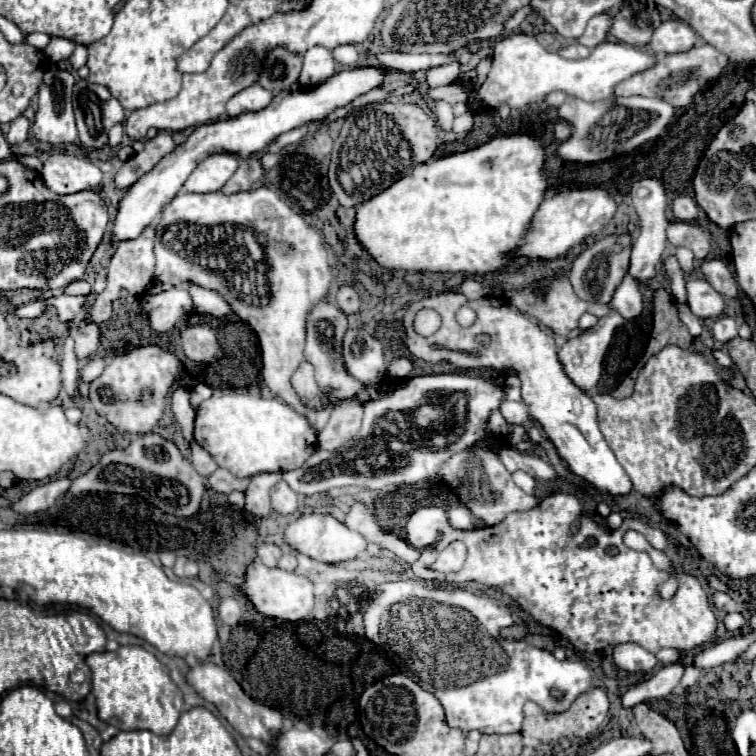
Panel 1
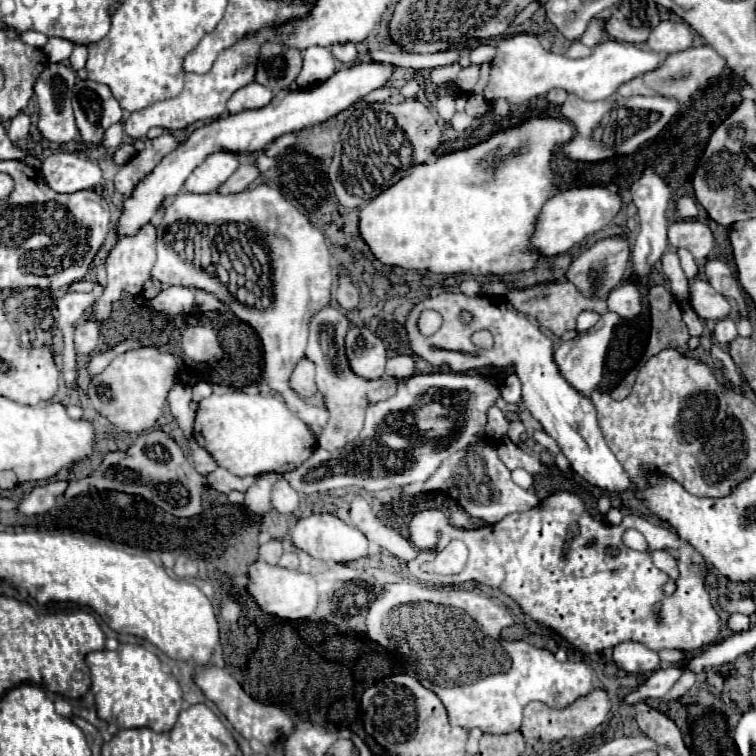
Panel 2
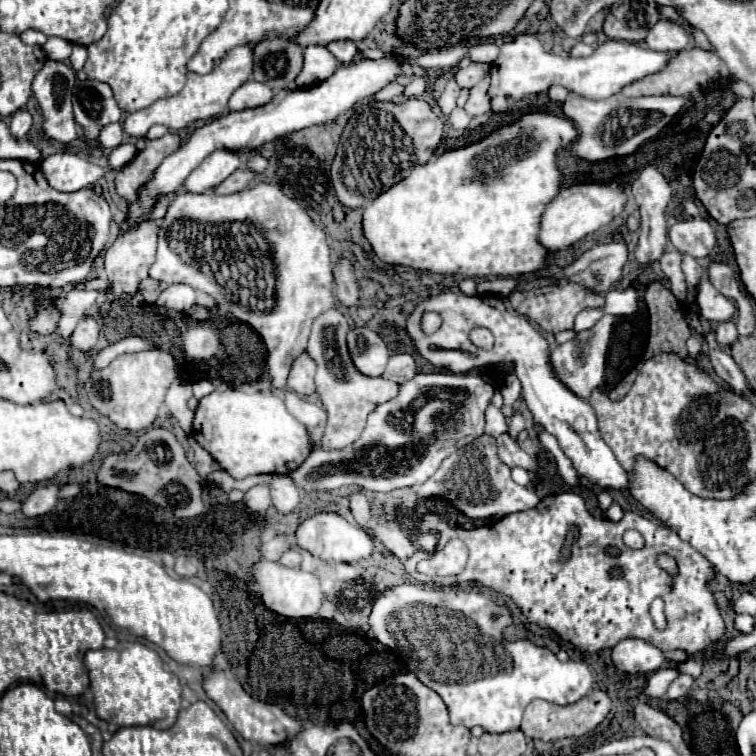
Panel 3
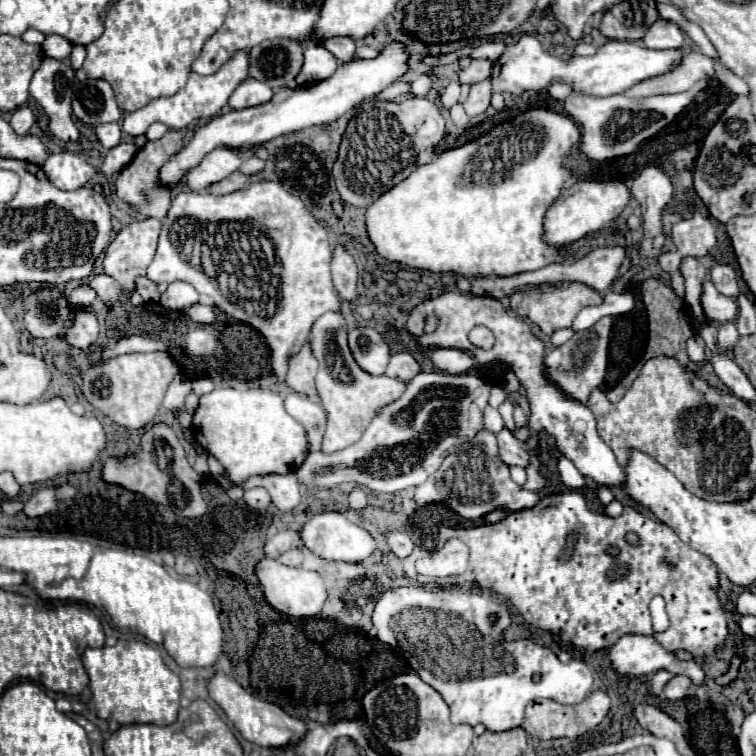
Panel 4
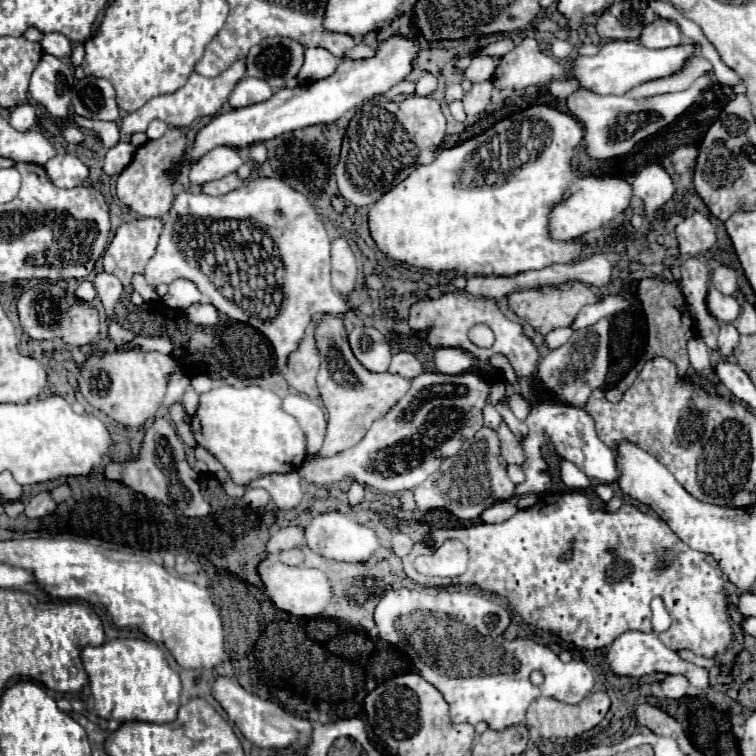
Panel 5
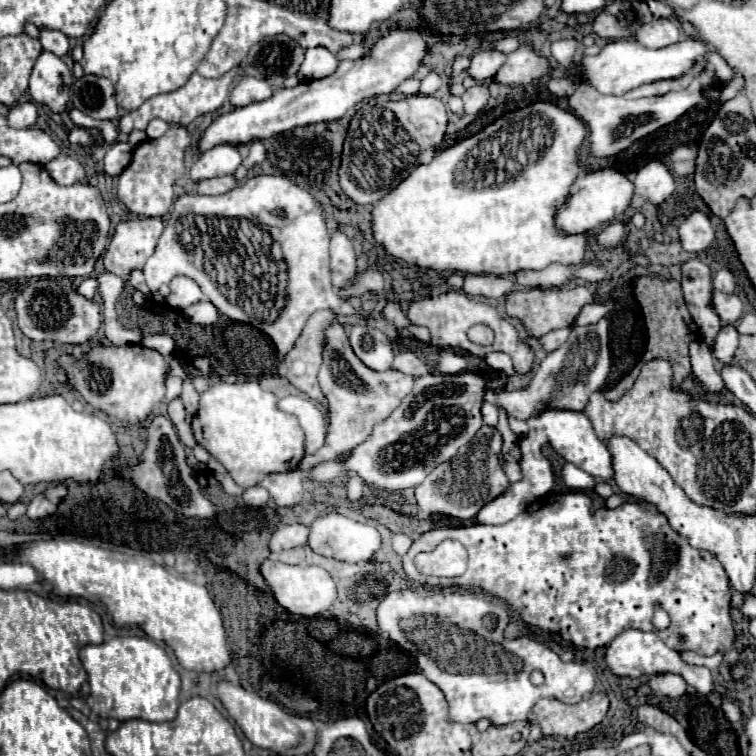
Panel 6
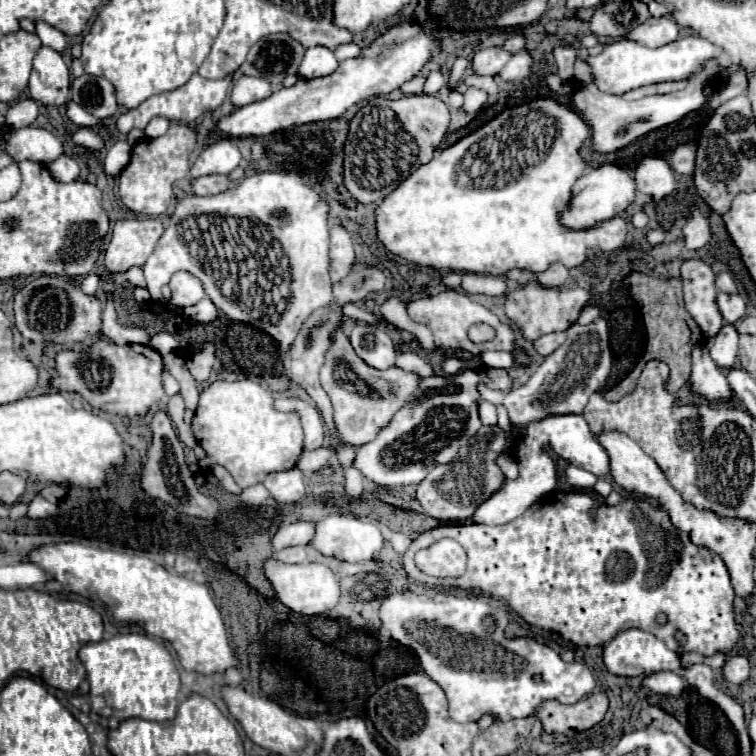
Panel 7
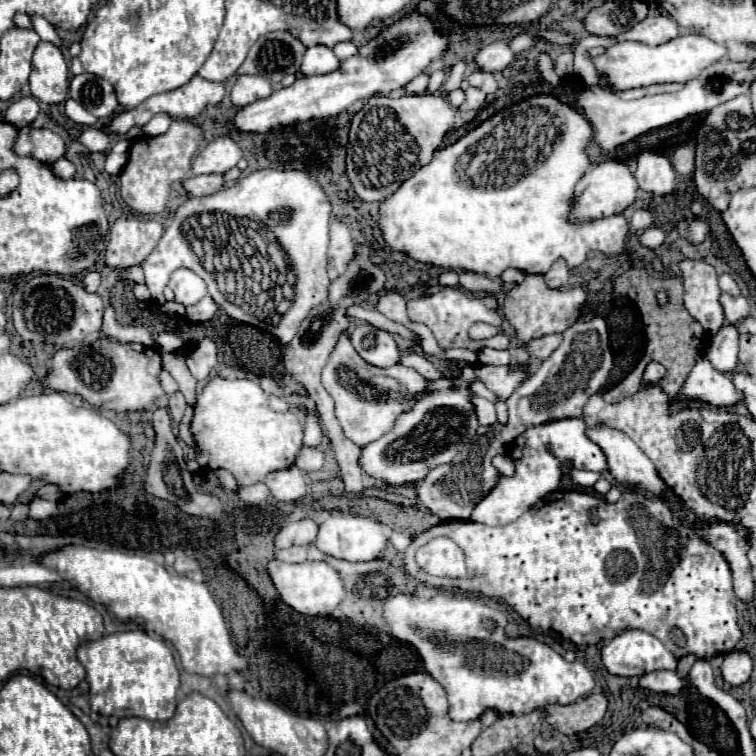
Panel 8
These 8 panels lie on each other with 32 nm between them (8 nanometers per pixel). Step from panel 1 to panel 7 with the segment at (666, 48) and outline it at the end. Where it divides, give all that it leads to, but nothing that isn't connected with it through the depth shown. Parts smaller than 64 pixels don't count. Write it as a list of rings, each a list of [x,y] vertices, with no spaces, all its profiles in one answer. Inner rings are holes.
[[[650,16],[646,22],[632,28],[624,38],[636,40],[636,42],[650,46],[650,48],[656,48],[656,46],[664,46],[672,40],[678,40],[680,38],[680,26],[674,22],[672,16],[660,16],[660,18]]]

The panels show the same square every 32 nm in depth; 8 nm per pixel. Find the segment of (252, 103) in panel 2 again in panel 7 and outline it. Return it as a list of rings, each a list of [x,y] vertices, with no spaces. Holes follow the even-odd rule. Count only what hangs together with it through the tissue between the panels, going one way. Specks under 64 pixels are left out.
[[[240,76],[234,82],[230,100],[234,106],[246,106],[256,100],[264,100],[270,94],[272,94],[272,88],[270,88],[268,80],[258,78],[258,76]]]

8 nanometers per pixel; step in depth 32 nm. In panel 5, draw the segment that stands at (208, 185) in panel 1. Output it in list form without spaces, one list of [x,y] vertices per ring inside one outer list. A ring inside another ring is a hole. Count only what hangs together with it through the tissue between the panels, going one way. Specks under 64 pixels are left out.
[[[216,146],[214,150],[206,152],[198,162],[190,168],[190,182],[194,186],[202,186],[208,180],[224,178],[226,174],[236,172],[242,166],[242,158],[238,150],[232,146]]]

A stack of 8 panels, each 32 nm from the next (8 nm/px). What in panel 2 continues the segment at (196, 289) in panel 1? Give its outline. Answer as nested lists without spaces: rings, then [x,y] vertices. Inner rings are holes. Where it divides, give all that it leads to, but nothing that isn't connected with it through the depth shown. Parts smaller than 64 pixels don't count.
[[[196,290],[196,300],[198,300],[198,306],[200,306],[204,312],[222,310],[222,308],[224,308],[224,304],[220,304],[220,300],[216,300],[216,296],[208,296],[208,292]]]

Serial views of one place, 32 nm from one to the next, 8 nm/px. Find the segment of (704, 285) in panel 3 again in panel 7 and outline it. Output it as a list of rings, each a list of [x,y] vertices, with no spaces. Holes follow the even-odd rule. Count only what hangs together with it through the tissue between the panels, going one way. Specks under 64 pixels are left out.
[[[718,292],[718,304],[720,304],[720,312],[724,316],[724,322],[728,322],[728,324],[734,324],[746,316],[746,300],[742,296]]]

